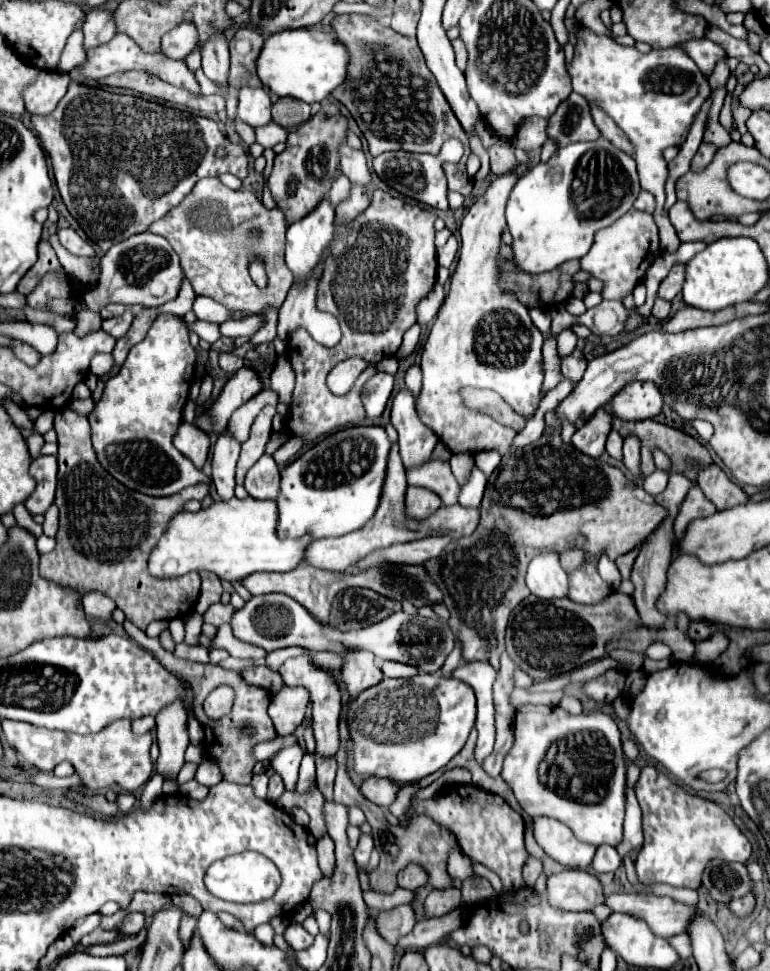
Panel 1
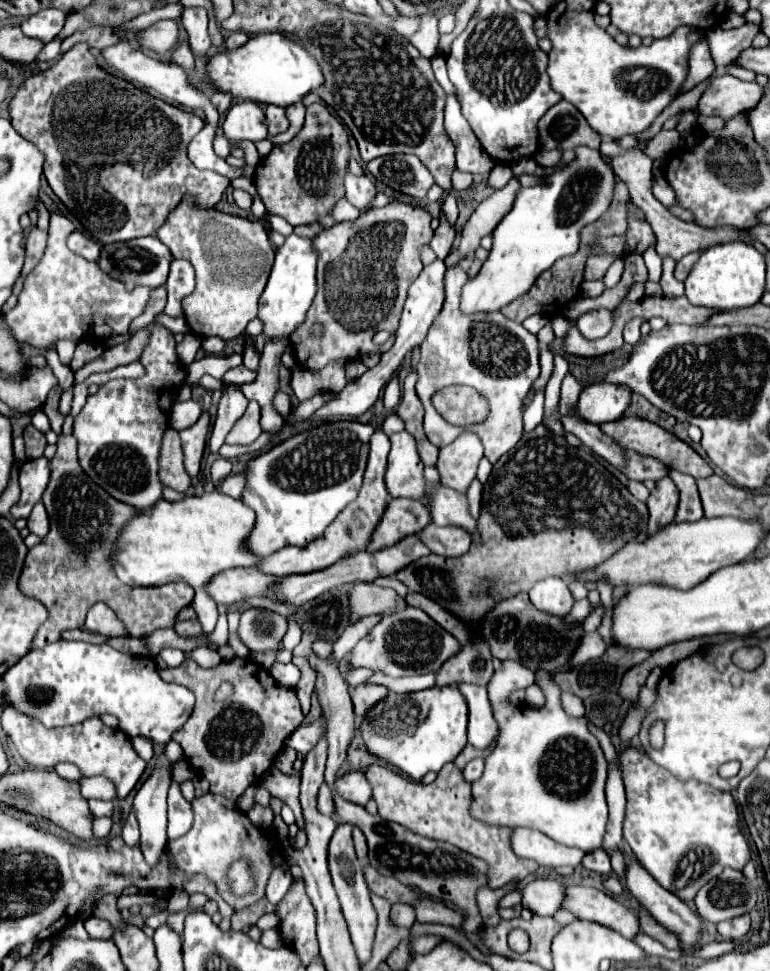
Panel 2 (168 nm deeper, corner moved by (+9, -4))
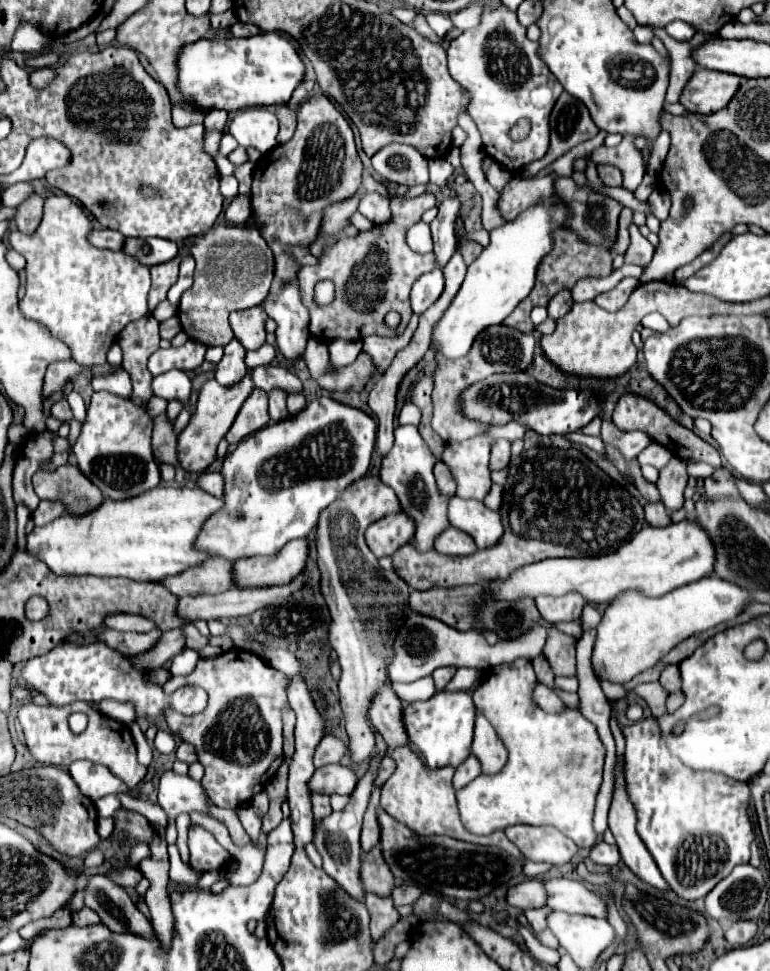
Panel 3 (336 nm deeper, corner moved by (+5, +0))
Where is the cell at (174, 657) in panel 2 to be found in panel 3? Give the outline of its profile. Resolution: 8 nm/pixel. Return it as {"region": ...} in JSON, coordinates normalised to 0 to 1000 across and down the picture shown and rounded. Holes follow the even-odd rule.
{"region":[[[240,667],[238,671],[232,671],[225,682],[222,682],[222,694],[225,696],[243,696],[253,690],[253,684],[258,680],[258,674],[248,667]]]}

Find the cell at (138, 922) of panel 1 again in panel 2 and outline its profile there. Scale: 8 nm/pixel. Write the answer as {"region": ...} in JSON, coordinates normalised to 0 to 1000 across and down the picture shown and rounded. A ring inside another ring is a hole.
{"region":[[[123,943],[110,947],[110,958],[116,960],[118,966],[129,966],[129,968],[139,968],[149,960],[149,956],[144,956],[144,952],[139,947],[131,947],[131,945],[123,945]]]}

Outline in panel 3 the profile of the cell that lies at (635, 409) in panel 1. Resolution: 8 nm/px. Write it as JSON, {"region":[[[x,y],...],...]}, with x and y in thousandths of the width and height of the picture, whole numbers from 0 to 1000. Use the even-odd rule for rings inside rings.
{"region":[[[684,383],[643,385],[632,391],[622,391],[604,400],[596,410],[596,422],[609,433],[622,433],[640,439],[653,439],[658,435],[674,435],[682,441],[713,449],[713,447],[739,447],[762,439],[781,424],[781,416],[773,408],[755,402],[723,402],[697,393]]]}

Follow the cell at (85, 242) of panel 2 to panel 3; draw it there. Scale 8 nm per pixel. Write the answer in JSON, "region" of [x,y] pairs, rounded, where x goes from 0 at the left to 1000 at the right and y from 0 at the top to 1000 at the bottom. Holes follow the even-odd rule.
{"region":[[[121,237],[116,241],[116,249],[126,255],[142,255],[142,257],[157,257],[162,243],[149,237]]]}

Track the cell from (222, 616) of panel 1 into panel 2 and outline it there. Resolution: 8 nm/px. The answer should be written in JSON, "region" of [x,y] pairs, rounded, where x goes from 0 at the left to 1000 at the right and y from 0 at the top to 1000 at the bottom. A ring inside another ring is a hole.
{"region":[[[240,639],[240,641],[230,641],[227,643],[227,651],[235,655],[258,655],[261,653],[261,643],[258,639]]]}

